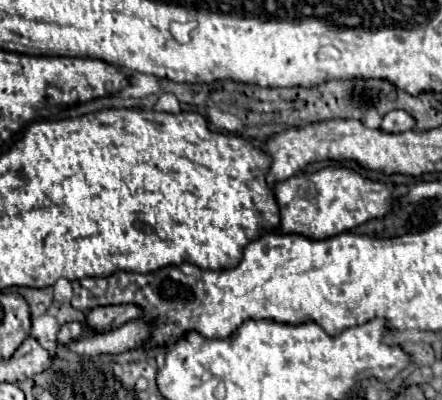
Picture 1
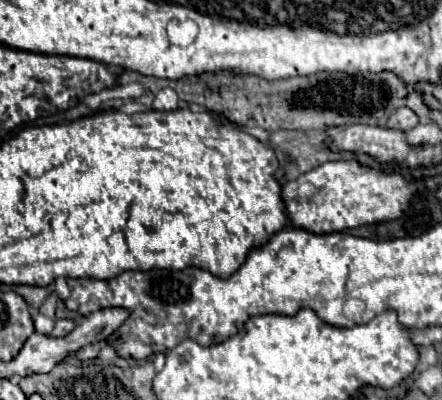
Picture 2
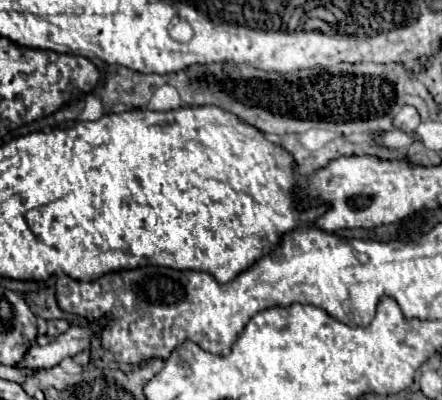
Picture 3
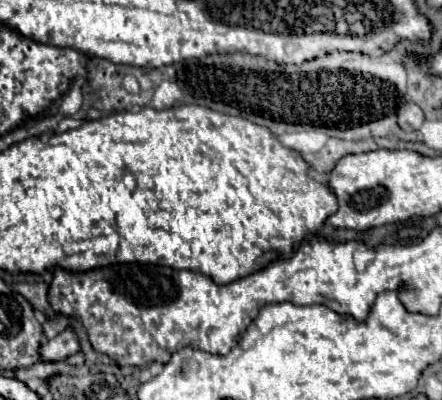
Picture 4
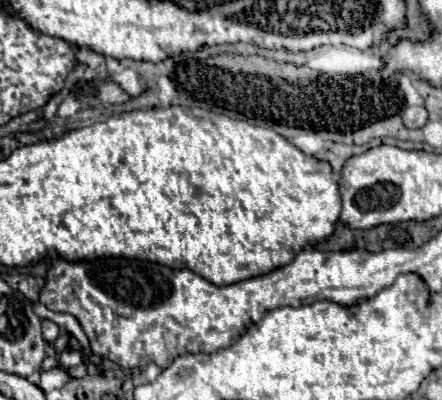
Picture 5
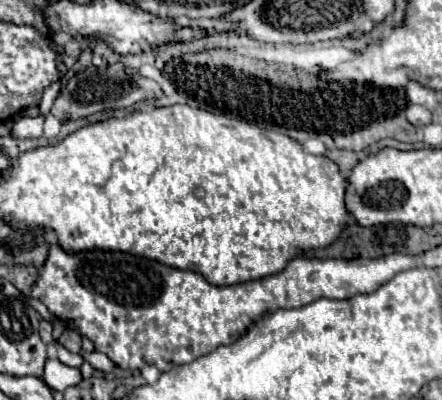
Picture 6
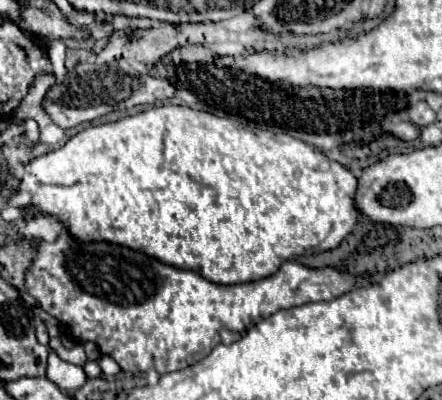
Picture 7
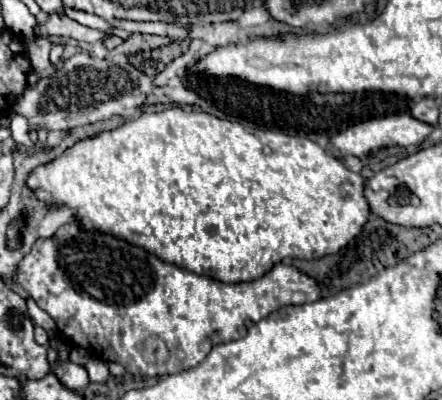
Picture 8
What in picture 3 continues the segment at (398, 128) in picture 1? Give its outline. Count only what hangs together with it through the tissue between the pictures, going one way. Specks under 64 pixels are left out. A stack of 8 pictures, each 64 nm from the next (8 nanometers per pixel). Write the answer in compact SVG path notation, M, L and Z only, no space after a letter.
M402 106L400 112L394 116L394 126L404 132L414 132L420 122L420 114L414 106Z

